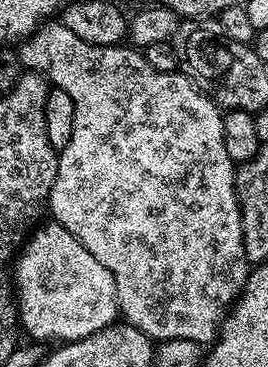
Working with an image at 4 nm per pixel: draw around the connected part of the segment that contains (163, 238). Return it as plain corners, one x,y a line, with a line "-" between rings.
48,21
35,30
29,38
18,44
17,54
20,63
28,72
41,75
51,87
60,87
73,97
73,137
69,137
69,145
58,152
59,164
57,177
53,181
53,189
49,200
49,215
54,222
60,223
109,273
113,273
113,285
117,285
117,301
120,316
131,323
141,333
145,333
152,341
164,339
184,339
200,345
215,342
227,312
232,310
249,274
249,264
243,248
243,230
241,229
241,209
239,198
235,192
235,173
237,165
229,157
225,149
225,129
223,128
224,112
218,105
199,90
186,75
179,71
161,73
161,69
153,69
149,65
146,54
131,45
102,47
89,45
89,41
81,41
73,29
69,29
62,21

